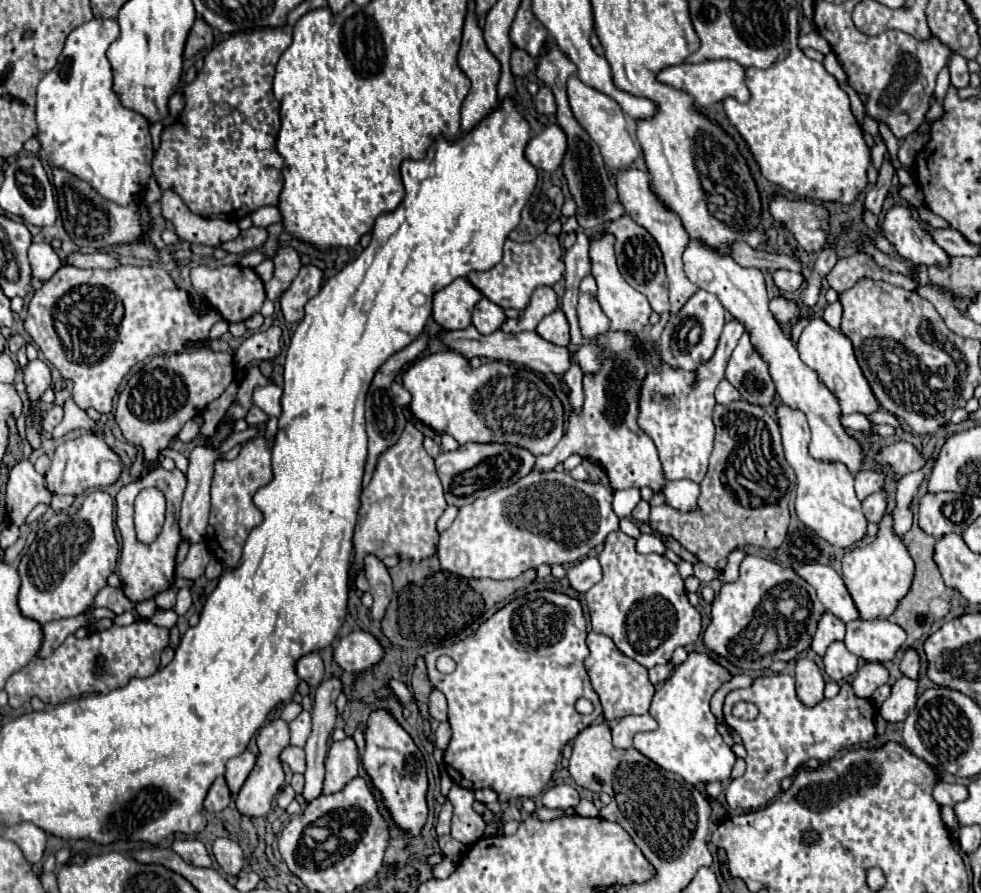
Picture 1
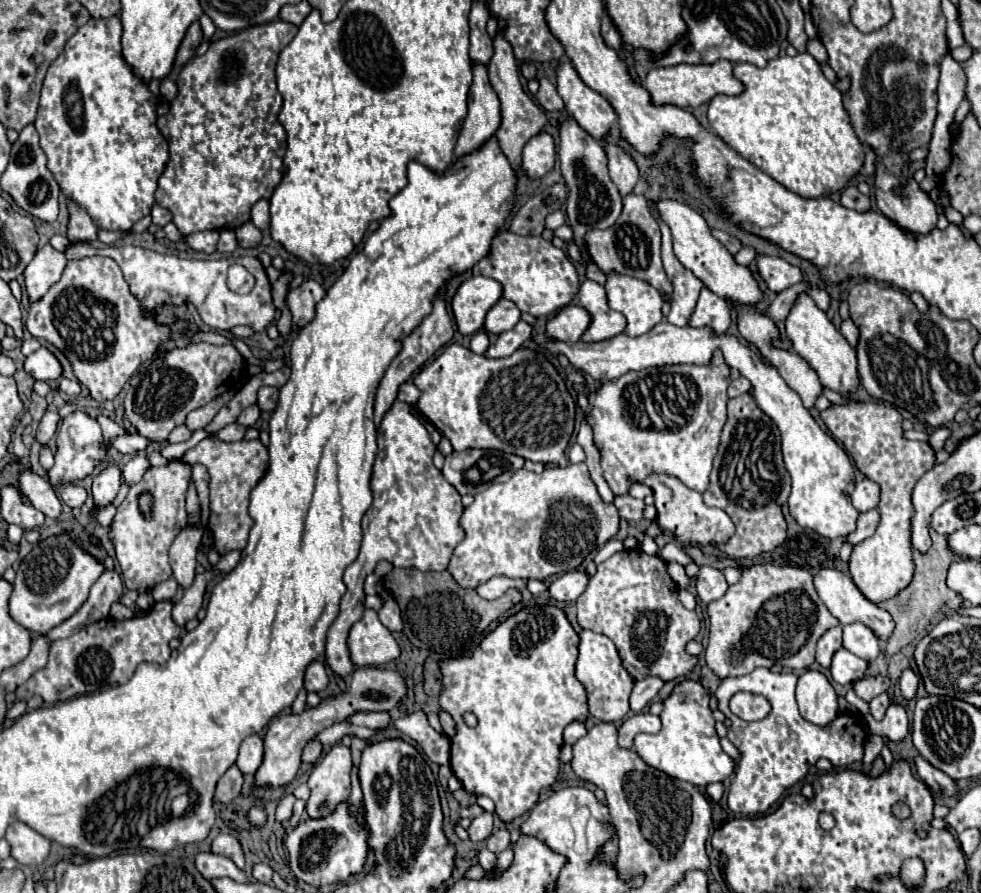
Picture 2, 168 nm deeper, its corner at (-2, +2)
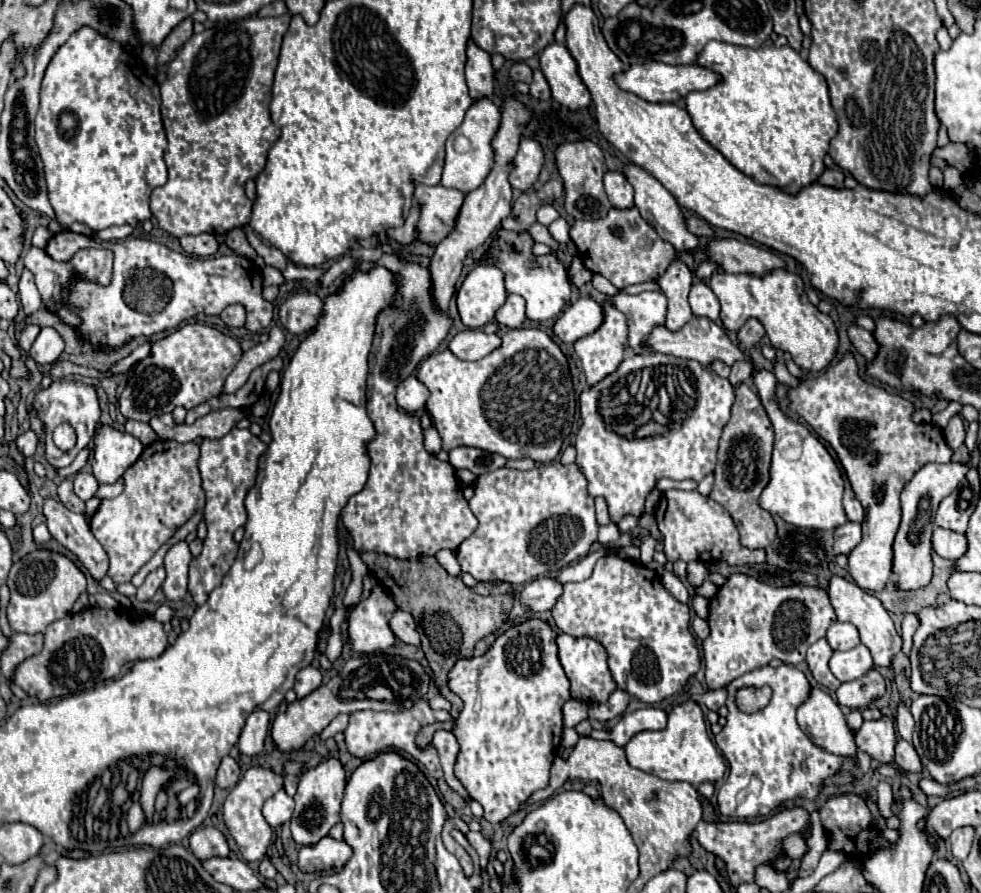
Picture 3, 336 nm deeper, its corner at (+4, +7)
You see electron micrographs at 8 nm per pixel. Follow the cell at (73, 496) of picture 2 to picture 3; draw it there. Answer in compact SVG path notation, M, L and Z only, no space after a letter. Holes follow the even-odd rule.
M78 472L74 476L74 494L82 500L88 500L96 494L98 490L98 482L94 480L92 474L86 474L86 472Z

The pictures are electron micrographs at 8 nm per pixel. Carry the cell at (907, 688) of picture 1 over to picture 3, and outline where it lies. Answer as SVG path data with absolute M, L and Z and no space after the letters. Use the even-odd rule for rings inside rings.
M882 716L870 722L864 720L860 732L856 734L856 746L876 758L880 764L888 764L894 758L894 744L896 726L894 718L890 716Z

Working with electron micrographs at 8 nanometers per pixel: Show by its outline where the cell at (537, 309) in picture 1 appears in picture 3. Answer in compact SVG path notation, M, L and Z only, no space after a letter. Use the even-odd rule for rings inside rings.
M482 330L458 332L448 348L462 360L480 360L502 346L500 334L484 334Z

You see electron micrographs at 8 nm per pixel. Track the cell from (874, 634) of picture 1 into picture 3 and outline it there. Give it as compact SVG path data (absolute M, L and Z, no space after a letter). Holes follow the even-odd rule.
M834 622L826 634L832 650L850 650L860 644L858 630L850 622Z

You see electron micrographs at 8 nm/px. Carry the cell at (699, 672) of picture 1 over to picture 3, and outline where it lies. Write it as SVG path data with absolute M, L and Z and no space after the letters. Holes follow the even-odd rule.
M678 704L668 712L668 724L664 730L638 732L626 746L630 766L650 772L664 780L690 782L694 786L702 782L718 782L726 772L726 764L704 722L704 712L698 704Z

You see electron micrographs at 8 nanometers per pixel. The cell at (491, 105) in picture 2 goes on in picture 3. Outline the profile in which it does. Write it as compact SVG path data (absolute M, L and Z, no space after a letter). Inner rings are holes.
M484 96L468 108L464 122L446 140L446 164L444 164L444 174L442 174L442 186L456 188L468 194L482 184L482 180L488 176L494 164L494 150L490 142L498 126L500 126L500 110L492 102L492 98Z

